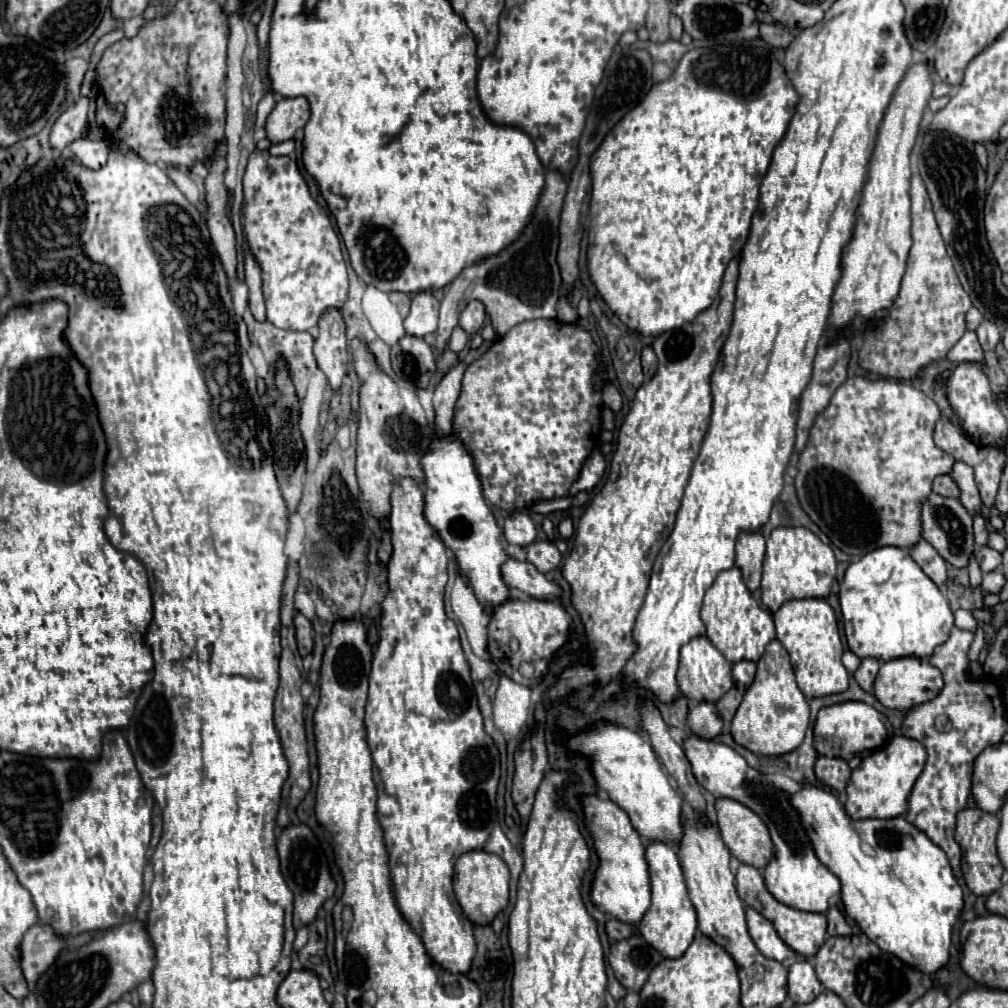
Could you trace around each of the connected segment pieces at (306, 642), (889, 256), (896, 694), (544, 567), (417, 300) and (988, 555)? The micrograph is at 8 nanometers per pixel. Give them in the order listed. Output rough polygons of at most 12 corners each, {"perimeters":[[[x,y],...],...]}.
{"perimeters":[[[295,613],[297,647],[305,657],[313,651],[313,627]],[[931,69],[879,127],[829,327],[887,315],[909,255],[909,157]],[[925,657],[885,661],[875,697],[909,711],[935,699],[943,677]],[[547,539],[527,547],[527,561],[541,573],[557,569],[561,553]],[[429,291],[413,295],[405,319],[409,335],[425,337],[437,329],[439,299]],[[989,545],[977,549],[981,571],[1001,567],[1001,553]]]}

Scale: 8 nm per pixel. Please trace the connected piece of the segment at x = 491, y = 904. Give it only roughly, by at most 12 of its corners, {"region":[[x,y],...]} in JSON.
{"region":[[469,851],[453,887],[465,917],[491,923],[509,903],[499,855]]}

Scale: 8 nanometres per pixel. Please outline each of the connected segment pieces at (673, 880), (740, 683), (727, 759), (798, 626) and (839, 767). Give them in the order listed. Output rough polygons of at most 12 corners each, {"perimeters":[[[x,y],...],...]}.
{"perimeters":[[[647,841],[651,907],[639,923],[663,957],[697,933],[677,853]],[[755,663],[733,665],[733,681],[741,693],[755,679]],[[683,741],[701,787],[755,811],[775,853],[771,895],[825,913],[841,891],[789,795],[731,747]],[[791,599],[777,639],[807,699],[841,693],[849,673],[825,599]],[[819,757],[815,775],[825,787],[843,793],[851,777],[845,759]]]}

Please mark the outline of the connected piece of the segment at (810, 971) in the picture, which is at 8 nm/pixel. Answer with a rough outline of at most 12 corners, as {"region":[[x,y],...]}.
{"region":[[809,961],[789,967],[787,995],[811,1003],[823,991]]}

